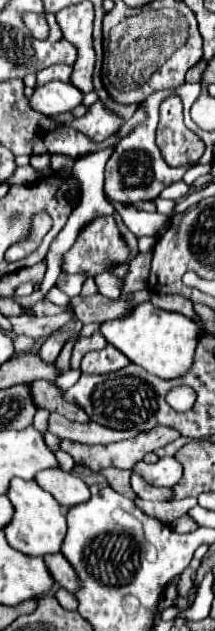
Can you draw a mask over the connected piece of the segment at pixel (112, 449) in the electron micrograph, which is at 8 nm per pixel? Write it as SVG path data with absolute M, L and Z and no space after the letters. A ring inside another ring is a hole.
M158 425L156 429L142 431L132 439L108 443L108 445L80 445L76 441L60 441L60 449L70 453L76 463L84 461L84 465L90 465L90 469L100 471L104 467L116 465L120 469L132 469L142 457L150 451L156 451L174 439L178 439L180 433L176 429L168 429L166 425Z

